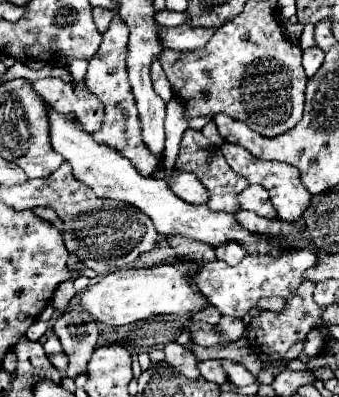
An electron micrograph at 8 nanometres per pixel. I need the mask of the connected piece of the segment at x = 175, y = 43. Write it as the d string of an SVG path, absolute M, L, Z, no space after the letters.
M187 23L179 27L161 27L161 41L165 49L193 51L197 47L205 47L215 31L217 27L191 27Z

